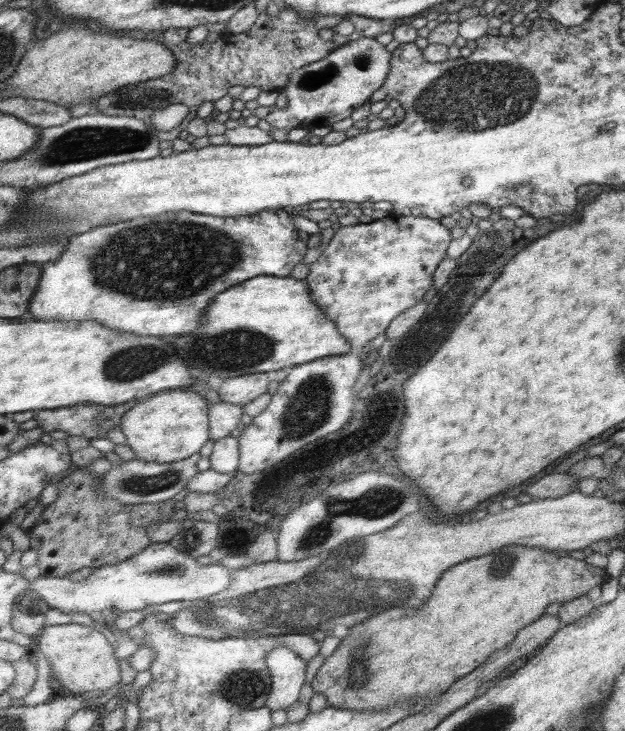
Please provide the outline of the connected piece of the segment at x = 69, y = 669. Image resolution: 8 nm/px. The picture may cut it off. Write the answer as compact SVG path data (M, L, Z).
M77 623L44 626L39 632L38 650L49 662L62 693L79 696L98 690L104 694L120 681L120 669L112 645L93 626Z

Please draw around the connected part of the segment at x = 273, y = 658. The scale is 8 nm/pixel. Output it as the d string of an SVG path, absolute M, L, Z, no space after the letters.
M277 645L267 654L265 663L271 686L264 706L271 712L277 708L286 710L299 698L307 663L286 646Z

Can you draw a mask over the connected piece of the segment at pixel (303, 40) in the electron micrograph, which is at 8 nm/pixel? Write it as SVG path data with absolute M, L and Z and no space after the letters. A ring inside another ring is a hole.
M283 6L281 11L279 11L279 15L277 15L275 19L269 19L265 15L265 10L262 13L259 13L257 15L256 21L251 25L251 28L247 29L247 32L241 32L239 34L231 34L229 32L224 32L223 37L222 37L224 41L224 46L221 48L221 52L222 52L221 54L217 54L217 48L215 48L215 45L213 42L209 43L209 42L202 41L202 42L198 42L197 44L189 44L186 41L186 34L189 28L165 29L165 30L162 30L161 34L159 33L159 36L156 37L156 40L165 44L166 49L170 50L172 52L172 55L174 56L175 64L174 64L174 67L171 69L171 72L168 72L167 74L164 74L163 76L160 76L159 78L152 78L151 80L145 80L143 82L138 82L137 84L126 84L124 87L116 88L115 90L112 90L111 92L108 92L107 94L104 94L103 96L97 96L95 99L95 108L97 112L101 114L106 114L107 116L130 116L130 117L139 119L143 124L150 124L150 114L152 112L155 112L155 110L159 110L160 108L165 108L165 106L167 106L168 104L173 104L173 103L184 104L188 108L188 115L182 120L182 122L180 122L175 128L172 128L169 132L158 132L158 135L157 135L157 138L159 141L162 141L162 140L172 141L174 138L177 138L177 135L179 134L179 132L181 132L181 130L184 130L188 121L196 117L195 111L197 110L197 106L199 106L201 102L205 102L205 101L213 102L213 100L217 100L218 98L221 98L221 96L227 94L227 88L229 88L229 86L235 86L236 84L239 84L239 86L243 86L243 87L257 86L262 91L267 91L267 90L272 90L272 91L278 90L279 91L281 88L284 88L285 84L287 84L289 74L293 73L294 70L297 70L298 68L301 68L302 66L311 64L312 62L315 62L317 60L321 60L321 58L327 56L328 52L330 50L333 50L335 47L345 44L346 41L354 41L357 39L367 38L367 37L375 39L375 36L377 36L377 34L381 34L382 32L392 31L394 28L395 26L393 23L387 24L387 23L381 22L381 20L365 18L364 16L363 17L355 16L354 14L353 15L350 14L347 17L345 16L343 17L341 16L321 16L320 14L316 14L315 16L299 16L298 12L295 12L292 8L289 8L288 6ZM342 18L346 18L347 20L349 20L349 22L351 22L351 24L353 24L354 29L353 29L353 32L351 32L351 34L347 36L345 35L342 36L342 35L335 33L332 36L332 39L328 41L325 41L324 39L321 39L320 37L317 36L318 30L321 30L321 28L333 29L334 26L342 20ZM192 64L193 66L195 66L195 69L192 70L192 72L198 72L198 74L195 74L193 78L191 78L191 76L189 78L189 76L187 76L187 70L188 70L188 66L191 66Z

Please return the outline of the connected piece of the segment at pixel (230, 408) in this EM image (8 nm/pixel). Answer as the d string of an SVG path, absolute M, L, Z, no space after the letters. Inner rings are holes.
M217 401L208 405L209 436L214 441L231 434L237 424L247 421L243 407Z

